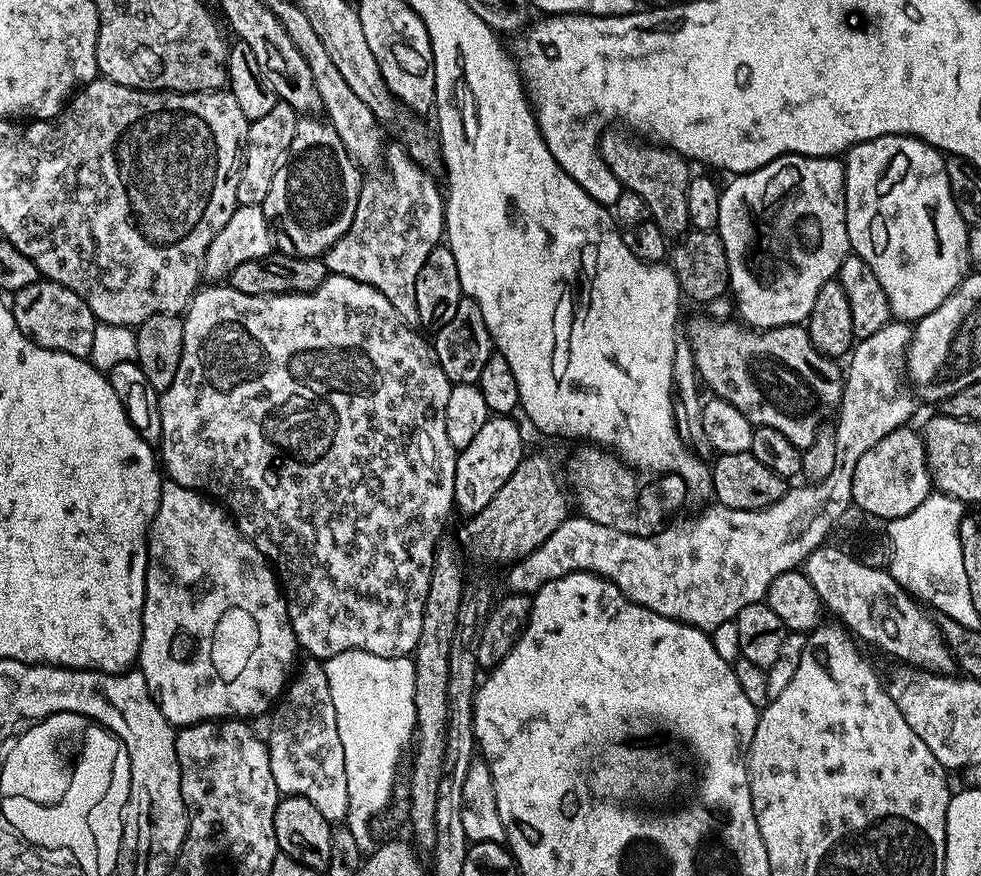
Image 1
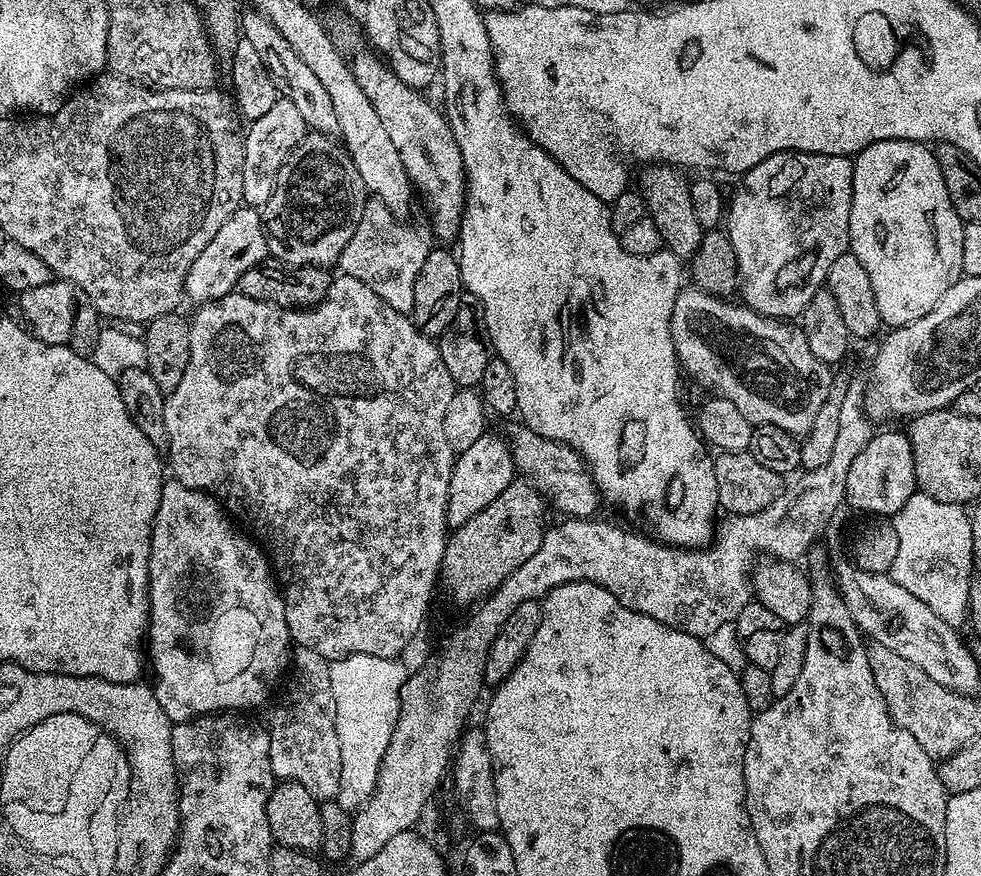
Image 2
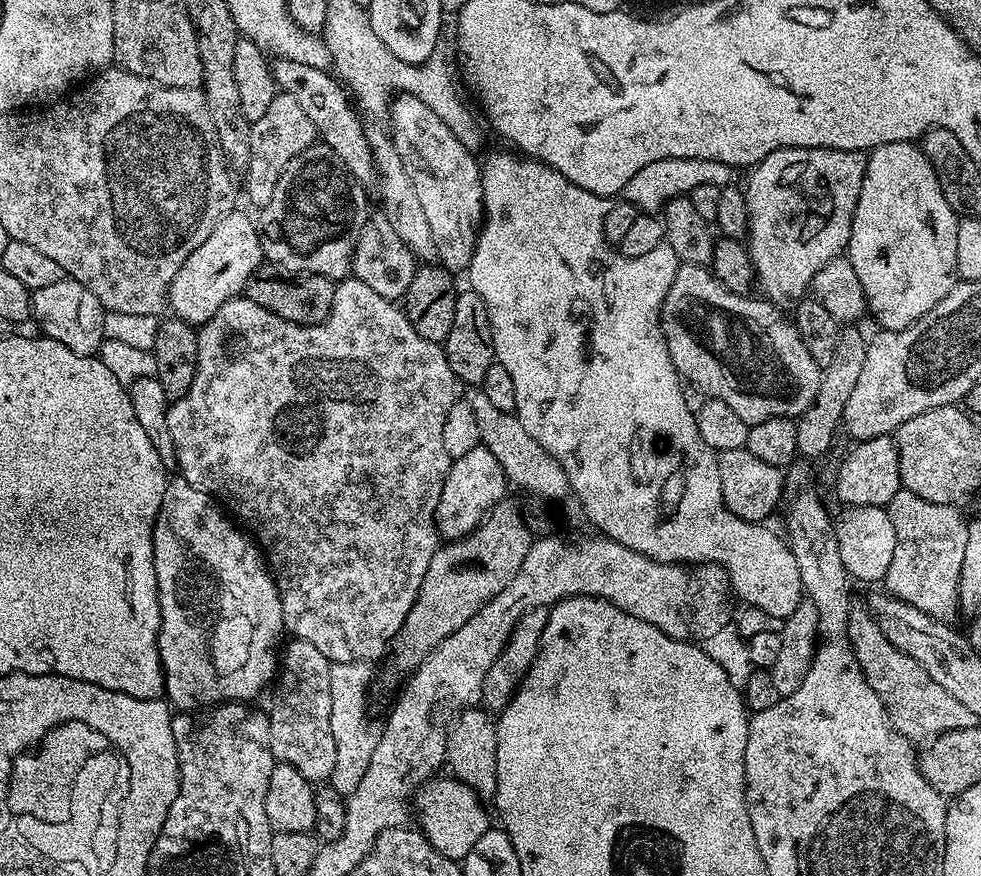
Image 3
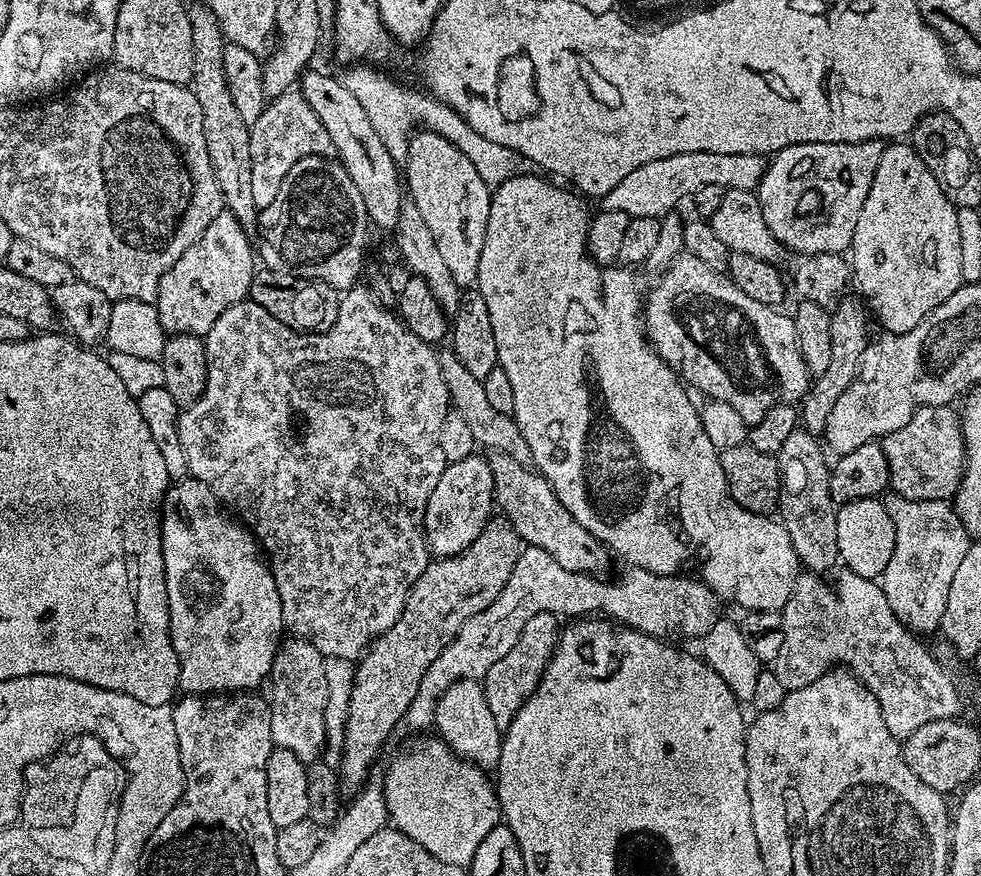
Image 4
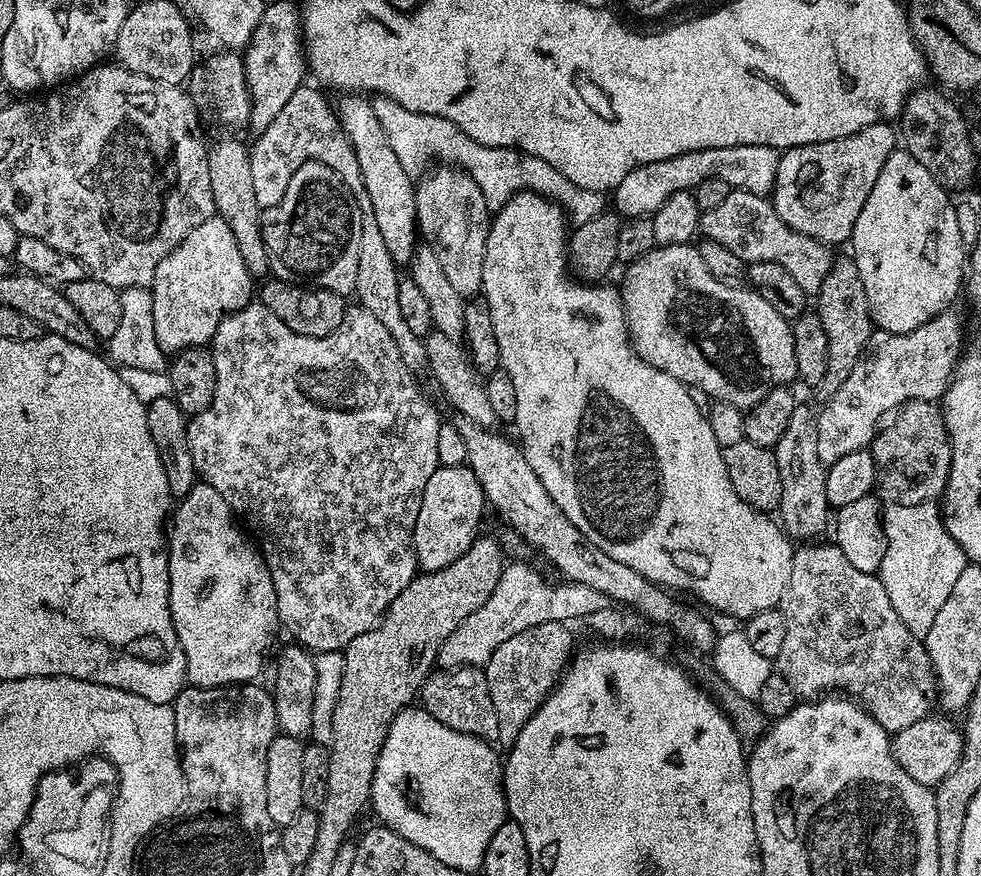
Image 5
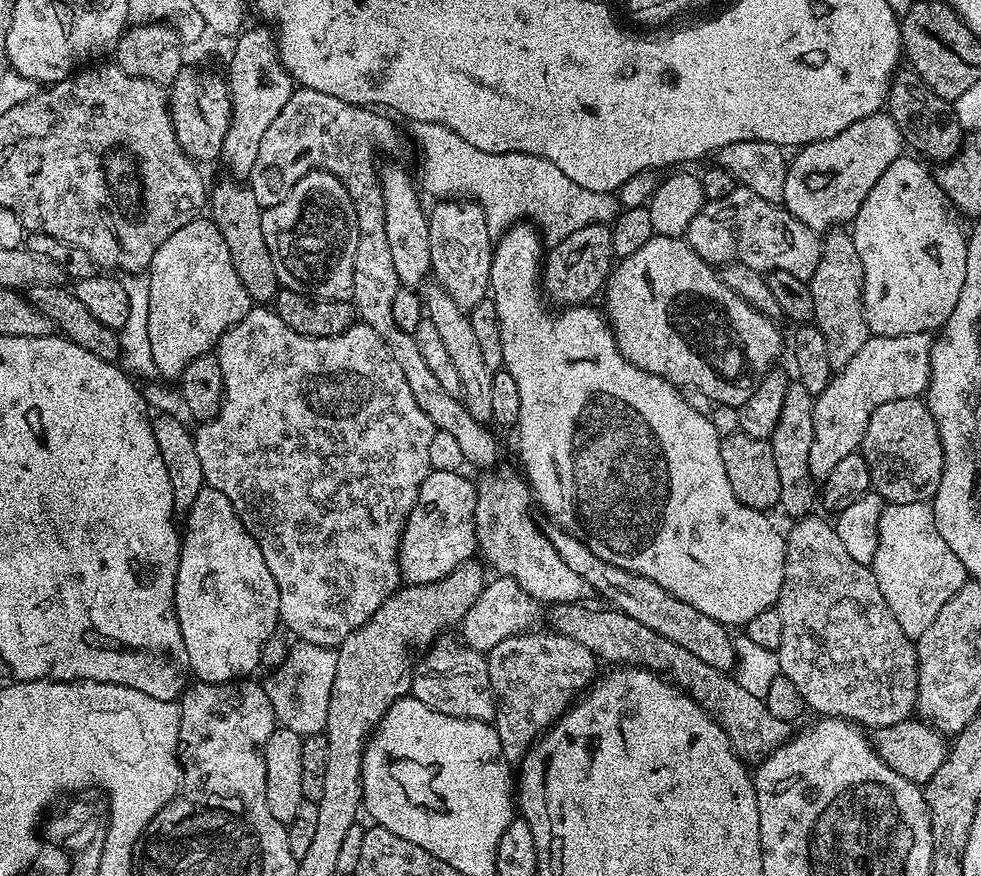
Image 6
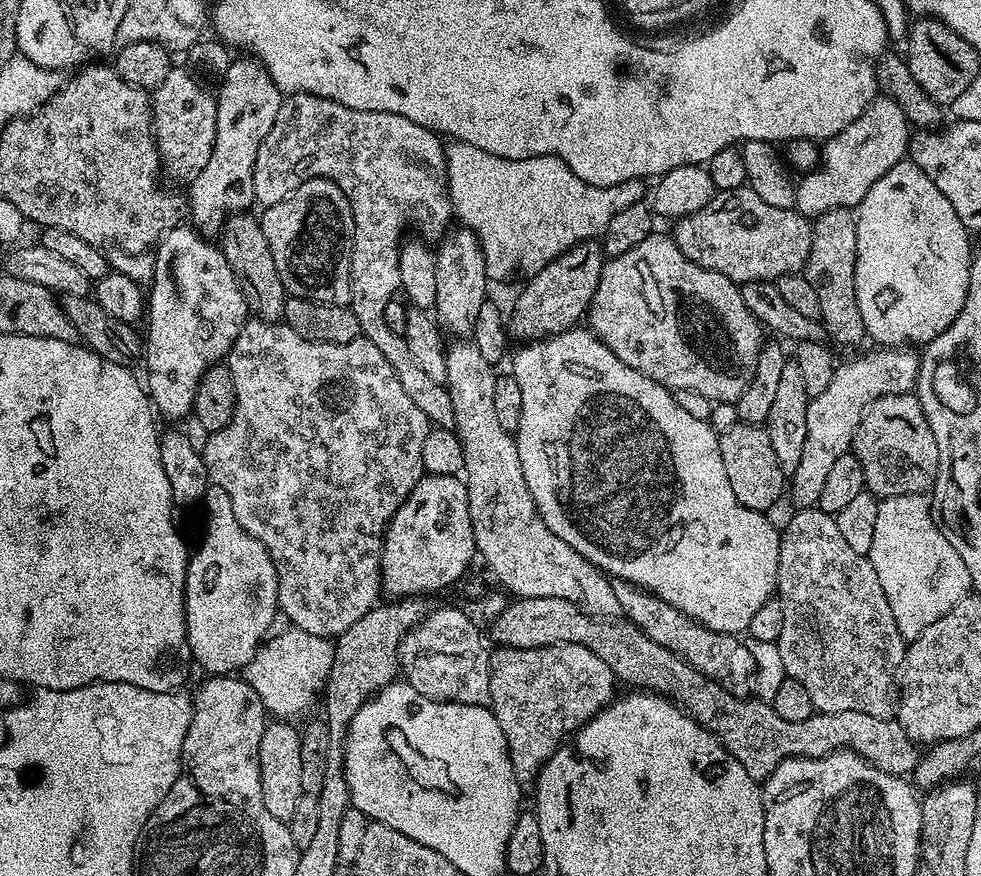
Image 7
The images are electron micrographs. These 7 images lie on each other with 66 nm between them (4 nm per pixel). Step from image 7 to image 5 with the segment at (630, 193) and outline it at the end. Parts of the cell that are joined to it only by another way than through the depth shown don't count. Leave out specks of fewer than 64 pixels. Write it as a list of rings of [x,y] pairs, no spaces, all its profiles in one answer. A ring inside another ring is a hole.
[[[376,96],[372,100],[372,109],[378,118],[378,126],[382,126],[382,134],[386,134],[386,142],[390,142],[390,150],[394,150],[402,170],[406,170],[408,176],[423,177],[429,167],[427,164],[437,156],[448,163],[445,165],[455,166],[467,172],[470,178],[474,178],[474,182],[478,182],[478,186],[484,192],[489,209],[492,210],[500,209],[507,200],[517,196],[519,192],[537,192],[539,196],[560,205],[573,225],[590,222],[590,218],[598,218],[606,211],[605,193],[574,186],[574,182],[570,182],[566,174],[558,174],[558,170],[554,170],[550,162],[542,162],[542,158],[534,158],[530,154],[519,152],[516,148],[482,146],[482,142],[474,142],[470,134],[458,130],[454,122],[406,110],[398,106],[398,102],[385,96]]]

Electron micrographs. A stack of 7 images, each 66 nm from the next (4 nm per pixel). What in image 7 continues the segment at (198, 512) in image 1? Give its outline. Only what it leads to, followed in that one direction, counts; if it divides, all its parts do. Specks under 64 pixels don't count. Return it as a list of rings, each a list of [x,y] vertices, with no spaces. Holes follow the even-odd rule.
[[[210,486],[202,497],[203,508],[204,537],[188,557],[184,617],[193,661],[197,665],[200,663],[205,668],[205,673],[227,676],[247,668],[248,663],[256,657],[261,644],[265,643],[266,637],[273,631],[272,623],[275,622],[276,616],[278,620],[280,607],[278,574],[274,570],[274,562],[270,562],[266,546],[262,546],[258,538],[246,534],[246,530],[238,526],[238,518],[234,518],[234,506],[230,503],[230,494],[226,494],[226,490]]]

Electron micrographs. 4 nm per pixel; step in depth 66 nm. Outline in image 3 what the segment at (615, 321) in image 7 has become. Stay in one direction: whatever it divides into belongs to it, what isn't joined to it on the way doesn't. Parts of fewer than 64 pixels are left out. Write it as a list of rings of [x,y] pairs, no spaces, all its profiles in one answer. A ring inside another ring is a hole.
[[[681,264],[678,274],[666,294],[664,304],[660,307],[660,323],[664,330],[664,339],[668,341],[668,353],[672,364],[687,383],[700,388],[708,398],[726,402],[726,406],[730,406],[730,410],[734,410],[734,414],[738,414],[738,418],[742,418],[742,422],[746,422],[749,426],[758,422],[766,422],[766,418],[799,418],[812,405],[818,394],[822,365],[814,362],[814,358],[810,358],[810,350],[806,350],[806,342],[802,342],[795,323],[789,317],[787,320],[780,313],[783,311],[777,305],[763,298],[752,299],[751,295],[740,296],[736,292],[726,290],[726,286],[722,286],[722,282],[718,282],[705,265]]]

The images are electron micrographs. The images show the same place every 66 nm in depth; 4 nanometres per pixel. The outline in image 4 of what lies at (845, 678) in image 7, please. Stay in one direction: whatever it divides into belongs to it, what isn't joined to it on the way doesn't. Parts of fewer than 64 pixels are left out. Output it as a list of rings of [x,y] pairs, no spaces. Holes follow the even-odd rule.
[[[844,570],[841,573],[836,580],[836,592],[830,585],[823,584],[819,575],[797,575],[794,590],[782,609],[782,650],[774,662],[778,682],[782,682],[788,692],[793,692],[802,686],[810,686],[810,682],[818,679],[823,672],[843,666],[874,694],[890,734],[897,738],[907,738],[918,730],[918,726],[926,726],[926,722],[959,717],[960,696],[955,686],[948,681],[947,674],[940,669],[935,658],[916,641],[919,639],[905,628],[894,610],[890,610],[883,587],[876,580],[867,580],[853,572]]]

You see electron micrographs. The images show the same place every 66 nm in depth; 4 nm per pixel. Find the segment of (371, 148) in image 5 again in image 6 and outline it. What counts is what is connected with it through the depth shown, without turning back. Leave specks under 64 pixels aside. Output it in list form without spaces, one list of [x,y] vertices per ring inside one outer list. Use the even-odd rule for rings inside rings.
[[[394,164],[390,165],[385,172],[383,169],[379,173],[378,183],[384,199],[386,242],[390,242],[390,258],[394,262],[394,274],[398,274],[402,288],[419,289],[432,276],[428,212],[420,205],[421,193],[414,180],[412,185],[411,178]]]

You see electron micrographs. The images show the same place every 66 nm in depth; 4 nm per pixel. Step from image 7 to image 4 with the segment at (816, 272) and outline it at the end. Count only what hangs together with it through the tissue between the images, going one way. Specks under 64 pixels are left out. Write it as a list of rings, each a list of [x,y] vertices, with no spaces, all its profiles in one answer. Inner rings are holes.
[[[859,295],[847,296],[837,299],[830,312],[832,317],[830,322],[832,352],[826,374],[817,376],[811,381],[808,392],[798,408],[798,416],[802,421],[802,426],[807,432],[813,434],[823,434],[826,430],[826,421],[830,418],[830,410],[834,410],[838,397],[856,381],[856,376],[860,373],[860,359],[866,346],[870,343],[870,335],[868,336],[869,309]]]

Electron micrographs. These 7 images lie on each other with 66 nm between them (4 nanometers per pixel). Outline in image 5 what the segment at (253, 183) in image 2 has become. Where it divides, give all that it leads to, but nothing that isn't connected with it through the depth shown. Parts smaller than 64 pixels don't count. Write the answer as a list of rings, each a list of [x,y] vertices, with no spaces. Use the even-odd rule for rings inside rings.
[[[302,86],[290,94],[290,102],[282,106],[278,118],[266,126],[250,144],[250,175],[254,181],[254,198],[258,198],[261,210],[282,202],[282,194],[286,194],[286,186],[290,186],[290,178],[294,178],[294,170],[306,162],[322,162],[330,166],[342,178],[362,217],[362,234],[358,246],[358,278],[354,293],[359,307],[370,310],[386,330],[390,330],[390,338],[398,346],[398,354],[402,354],[402,362],[413,374],[428,372],[426,346],[418,334],[410,334],[410,326],[406,326],[400,317],[396,301],[396,285],[398,283],[398,266],[390,258],[390,250],[386,250],[386,242],[382,242],[382,230],[378,230],[378,222],[374,222],[374,214],[370,206],[370,198],[364,189],[362,174],[358,170],[356,151],[346,138],[340,119],[336,116],[333,105],[323,96],[325,93],[319,87]]]

